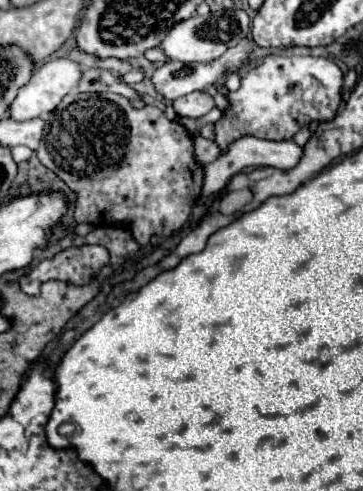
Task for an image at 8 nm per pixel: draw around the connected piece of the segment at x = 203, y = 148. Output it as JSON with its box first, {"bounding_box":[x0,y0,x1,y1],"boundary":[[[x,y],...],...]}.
{"bounding_box":[194,137,222,165],"boundary":[[[194,137],[194,155],[198,159],[198,163],[208,165],[210,161],[216,161],[222,155],[222,149],[210,141],[210,139],[202,139],[202,137]]]}

